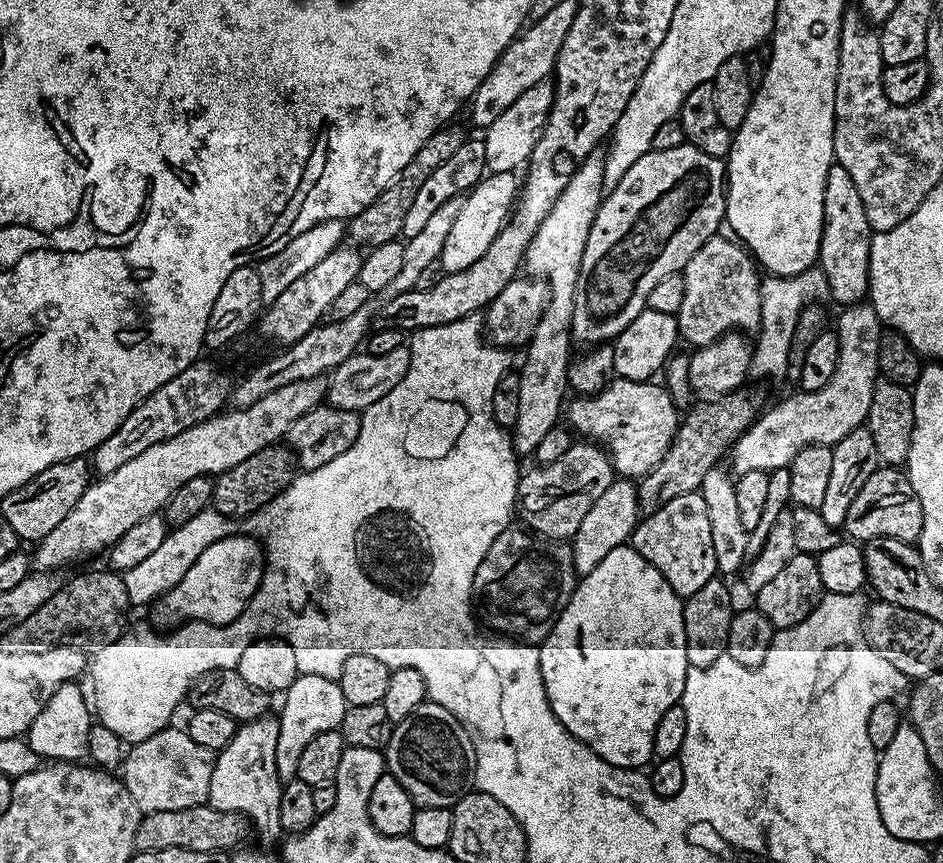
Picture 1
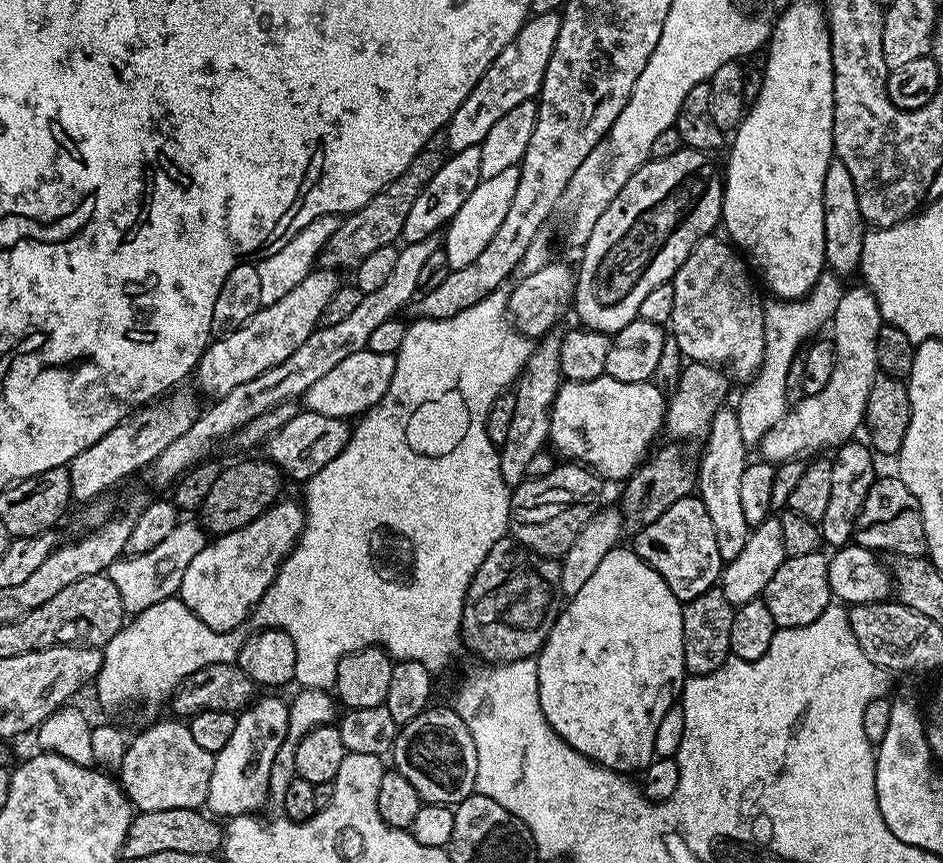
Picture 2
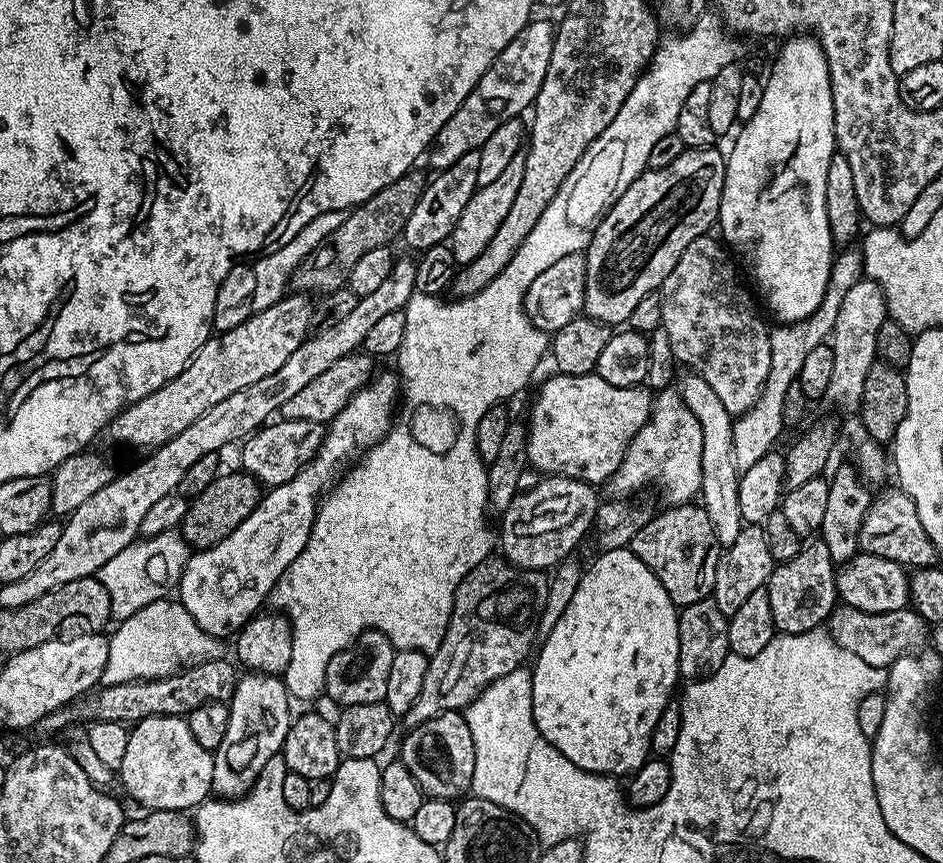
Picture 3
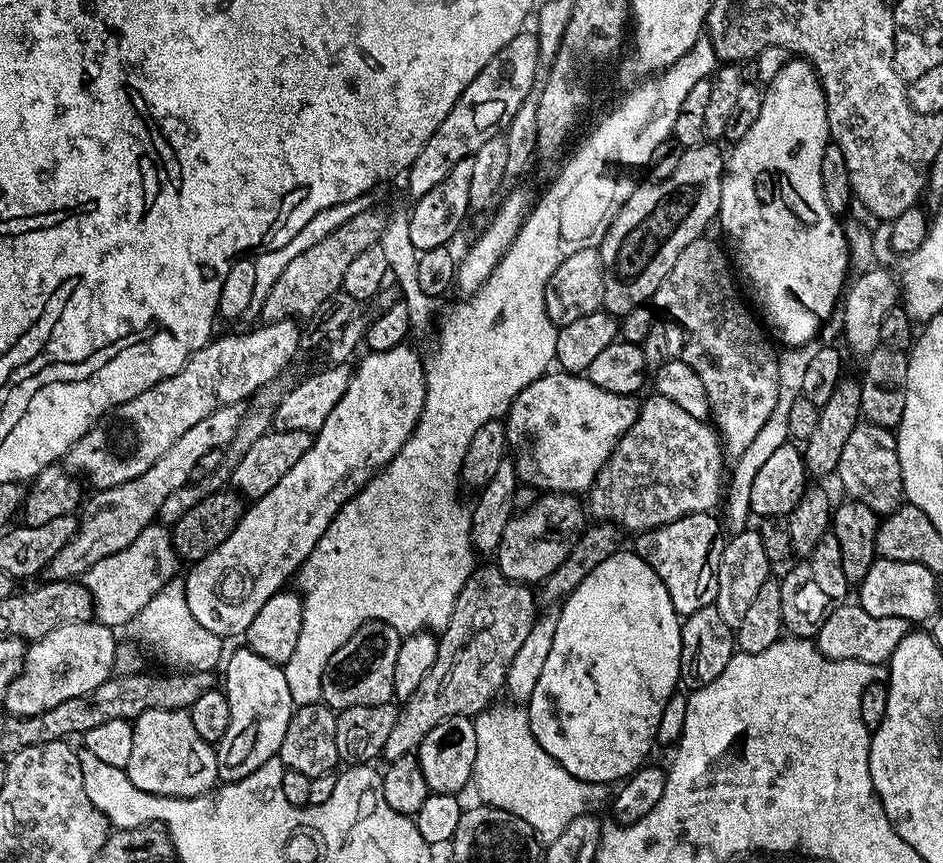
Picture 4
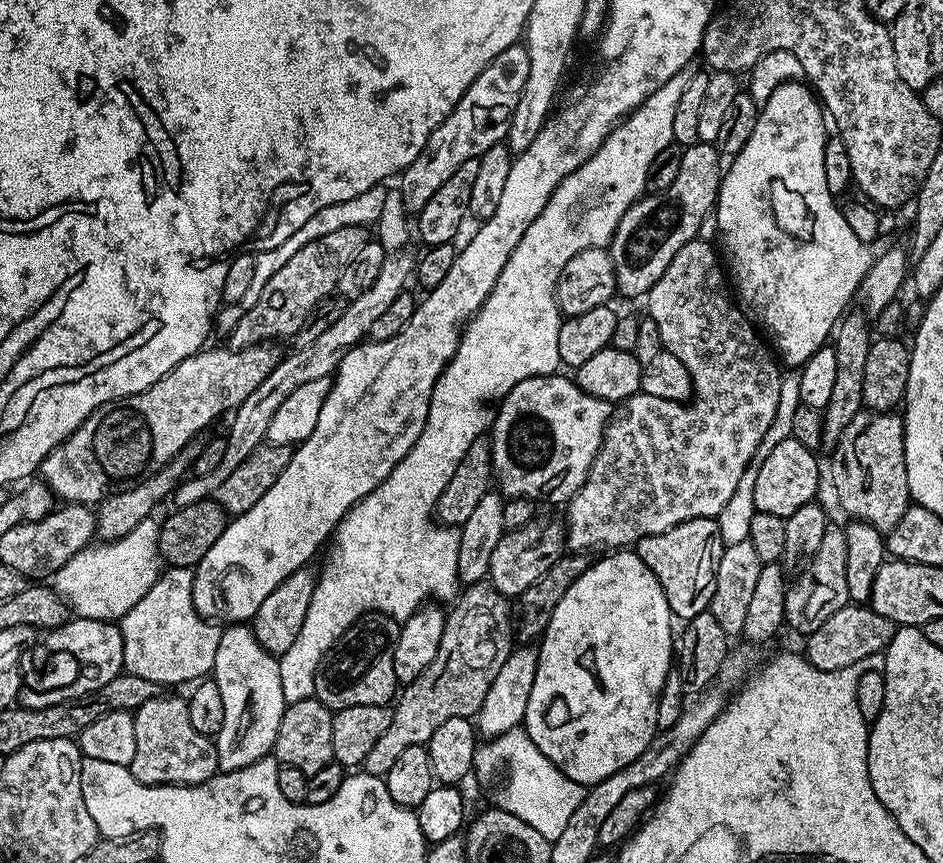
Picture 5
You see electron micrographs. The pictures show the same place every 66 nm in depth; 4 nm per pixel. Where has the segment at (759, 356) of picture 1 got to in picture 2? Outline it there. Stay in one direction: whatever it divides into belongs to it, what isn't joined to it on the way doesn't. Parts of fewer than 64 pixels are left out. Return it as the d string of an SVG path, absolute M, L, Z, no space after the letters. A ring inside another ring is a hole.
M825 270L820 273L815 286L807 296L794 301L772 298L765 303L763 312L765 345L762 366L751 381L743 387L745 390L736 404L740 432L748 446L759 445L766 432L787 412L790 405L786 394L786 381L789 377L790 364L801 351L805 341L814 334L812 332L823 325L825 327L831 321L844 291L841 277L831 270Z

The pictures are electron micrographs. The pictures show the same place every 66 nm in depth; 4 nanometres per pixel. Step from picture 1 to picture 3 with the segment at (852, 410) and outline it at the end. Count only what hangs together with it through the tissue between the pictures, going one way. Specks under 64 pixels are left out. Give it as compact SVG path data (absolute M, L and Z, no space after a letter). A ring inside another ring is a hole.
M867 278L854 284L844 295L839 307L838 320L834 323L830 343L834 350L834 375L826 386L823 399L836 408L859 409L862 386L866 386L866 374L877 361L877 334L882 322L888 318L888 307L882 286Z

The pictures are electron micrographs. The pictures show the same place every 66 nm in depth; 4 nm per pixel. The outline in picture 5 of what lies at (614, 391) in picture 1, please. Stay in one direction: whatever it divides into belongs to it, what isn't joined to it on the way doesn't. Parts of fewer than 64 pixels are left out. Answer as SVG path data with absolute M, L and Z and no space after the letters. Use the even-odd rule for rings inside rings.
M560 375L531 376L518 382L518 386L504 395L494 413L490 425L492 470L495 483L505 497L563 505L586 482L586 474L602 446L604 429L614 415L614 408L611 403L582 390L575 379L568 377L567 380Z

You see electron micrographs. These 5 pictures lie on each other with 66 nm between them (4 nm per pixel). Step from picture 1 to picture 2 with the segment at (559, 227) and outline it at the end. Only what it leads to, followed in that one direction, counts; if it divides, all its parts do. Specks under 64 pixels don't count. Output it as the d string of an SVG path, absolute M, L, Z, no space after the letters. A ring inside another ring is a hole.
M553 330L535 345L532 357L528 359L523 372L515 385L516 401L514 402L514 422L510 422L510 431L506 433L506 442L499 445L500 469L502 478L510 486L523 484L526 479L526 466L534 454L545 451L549 443L550 414L556 392L561 386L560 351L561 333Z

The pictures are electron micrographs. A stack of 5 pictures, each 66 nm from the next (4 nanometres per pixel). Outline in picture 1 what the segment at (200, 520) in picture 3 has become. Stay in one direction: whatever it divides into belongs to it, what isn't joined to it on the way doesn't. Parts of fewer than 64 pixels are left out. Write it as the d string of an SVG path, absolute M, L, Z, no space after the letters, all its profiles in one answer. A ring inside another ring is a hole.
M284 444L268 445L230 470L217 475L213 507L232 520L250 514L255 515L265 505L273 503L277 496L288 488L295 475L296 463L292 449Z

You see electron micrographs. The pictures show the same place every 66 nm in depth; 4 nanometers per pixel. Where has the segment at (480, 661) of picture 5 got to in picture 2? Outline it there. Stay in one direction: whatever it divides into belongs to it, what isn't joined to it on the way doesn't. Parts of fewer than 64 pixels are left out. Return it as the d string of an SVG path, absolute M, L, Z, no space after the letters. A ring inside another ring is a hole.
M505 538L494 542L494 546L490 546L490 550L484 554L482 566L478 566L478 570L474 574L474 578L470 582L470 586L466 590L466 598L464 599L464 609L462 610L462 618L460 619L460 634L462 637L463 647L469 648L476 656L481 656L481 661L487 662L489 665L509 664L511 660L526 660L535 657L543 648L546 638L550 634L550 630L554 626L554 622L559 618L562 611L562 597L560 595L560 566L559 559L550 556L537 556L521 548L515 540Z

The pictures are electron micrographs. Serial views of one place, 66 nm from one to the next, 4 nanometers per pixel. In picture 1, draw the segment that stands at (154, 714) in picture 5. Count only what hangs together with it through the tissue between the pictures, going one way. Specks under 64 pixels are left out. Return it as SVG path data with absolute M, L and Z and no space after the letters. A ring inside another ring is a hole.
M176 727L163 728L158 734L127 749L122 765L122 779L126 790L130 790L130 798L138 802L141 813L186 810L190 806L208 803L211 774L214 771L216 756L206 746L198 746L198 742L194 742L194 738L190 738L190 734L183 727Z

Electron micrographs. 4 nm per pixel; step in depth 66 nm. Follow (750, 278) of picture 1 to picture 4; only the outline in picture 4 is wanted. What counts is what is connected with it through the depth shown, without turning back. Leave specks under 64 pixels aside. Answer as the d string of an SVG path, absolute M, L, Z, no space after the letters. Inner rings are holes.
M705 238L690 242L690 246L686 246L686 250L678 254L670 274L662 278L662 286L658 286L651 303L659 319L666 326L666 346L669 357L686 362L686 366L690 366L691 370L702 378L706 394L709 396L711 419L716 419L716 428L720 431L725 446L732 451L732 454L739 454L748 447L749 442L774 411L778 399L779 362L777 349L772 349L773 341L769 333L762 327L753 309L747 303L744 305L740 301L740 292L732 281L733 269L730 267L729 257L727 260L719 247L721 245L717 241Z

